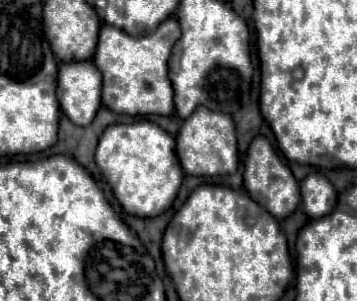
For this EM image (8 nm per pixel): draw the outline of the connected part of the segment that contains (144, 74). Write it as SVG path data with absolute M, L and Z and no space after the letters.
M173 17L165 19L153 35L141 39L135 39L113 25L103 25L95 53L95 65L103 75L103 105L115 113L127 115L171 115L173 87L169 87L167 59L179 35L181 31Z

